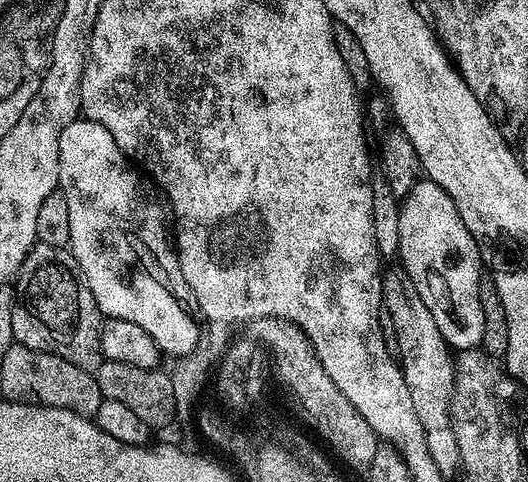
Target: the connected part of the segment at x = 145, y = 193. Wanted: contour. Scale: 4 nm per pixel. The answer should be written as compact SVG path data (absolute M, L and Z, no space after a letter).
M84 118L72 120L63 134L59 134L59 178L59 189L66 195L70 219L67 247L78 263L102 317L110 320L123 318L127 322L135 322L135 326L143 326L143 330L155 338L166 357L178 358L192 351L203 332L200 327L197 328L198 317L194 309L188 308L191 293L177 261L167 208L158 189L134 167L123 150L115 146L115 138L111 138L108 130L103 130L99 122Z

